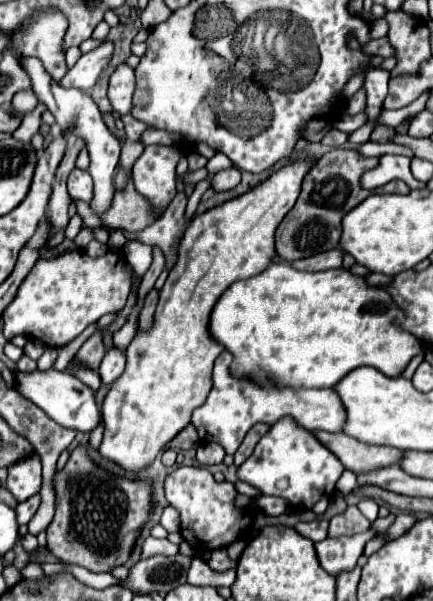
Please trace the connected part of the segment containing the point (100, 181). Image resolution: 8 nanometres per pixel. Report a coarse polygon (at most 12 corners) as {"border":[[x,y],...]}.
{"border":[[37,59],[23,61],[33,93],[61,129],[87,141],[95,213],[109,209],[121,143],[91,97],[63,89]]}

